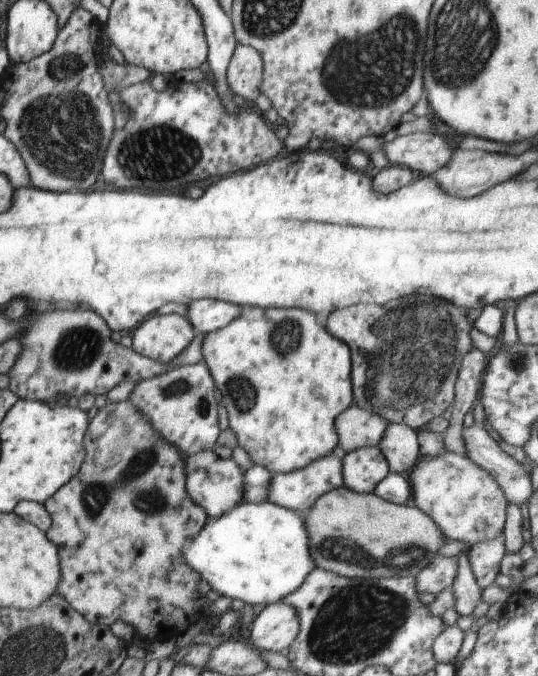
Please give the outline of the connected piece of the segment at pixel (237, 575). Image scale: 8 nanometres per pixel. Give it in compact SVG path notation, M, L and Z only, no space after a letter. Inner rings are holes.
M269 501L244 502L219 518L208 519L202 531L182 548L181 556L183 567L194 570L222 597L244 601L256 609L295 592L316 567L303 516Z

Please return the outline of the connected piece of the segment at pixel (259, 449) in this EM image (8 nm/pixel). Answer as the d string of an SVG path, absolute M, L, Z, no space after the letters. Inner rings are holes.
M244 306L239 318L232 320L228 326L222 329L206 334L202 346L203 361L209 369L215 386L220 389L222 401L228 410L229 428L236 436L237 446L248 453L253 465L264 466L270 474L290 473L301 470L306 466L312 465L316 460L338 451L339 437L335 430L336 418L355 403L351 382L352 358L350 358L351 354L348 346L331 336L324 326L320 326L312 312L306 312L306 310L300 310L300 308L290 308L290 310L276 310L276 308L262 310L262 308L254 308L254 306Z

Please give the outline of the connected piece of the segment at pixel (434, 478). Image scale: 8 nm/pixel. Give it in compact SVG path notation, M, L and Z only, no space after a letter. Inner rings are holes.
M443 450L439 456L430 459L421 458L417 466L406 476L411 485L411 494L414 495L411 503L422 510L422 513L426 514L435 526L438 526L448 541L466 542L472 547L496 539L503 534L509 503L496 480L468 457Z

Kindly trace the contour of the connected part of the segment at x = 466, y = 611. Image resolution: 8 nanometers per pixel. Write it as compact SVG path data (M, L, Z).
M468 552L456 556L455 560L457 561L457 574L450 586L455 599L453 608L458 615L469 616L474 607L482 601L481 592L477 586L477 578L471 570Z

